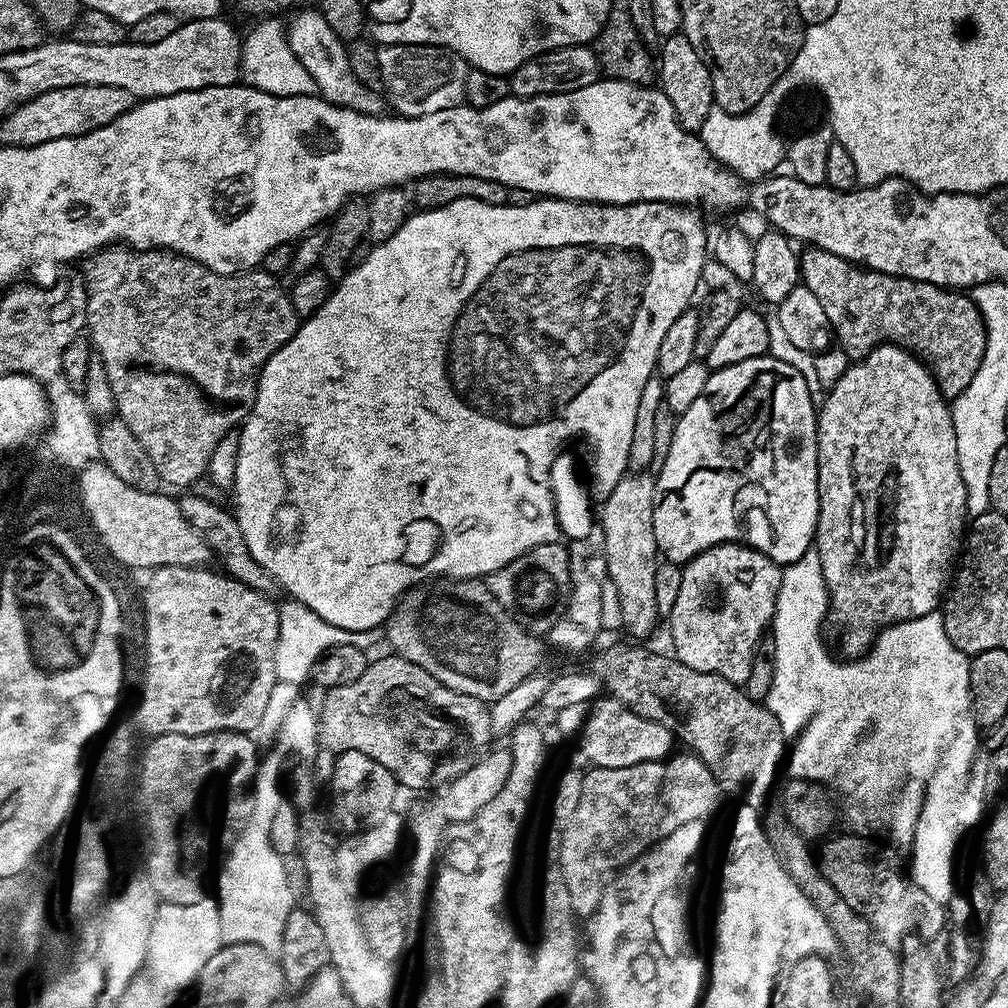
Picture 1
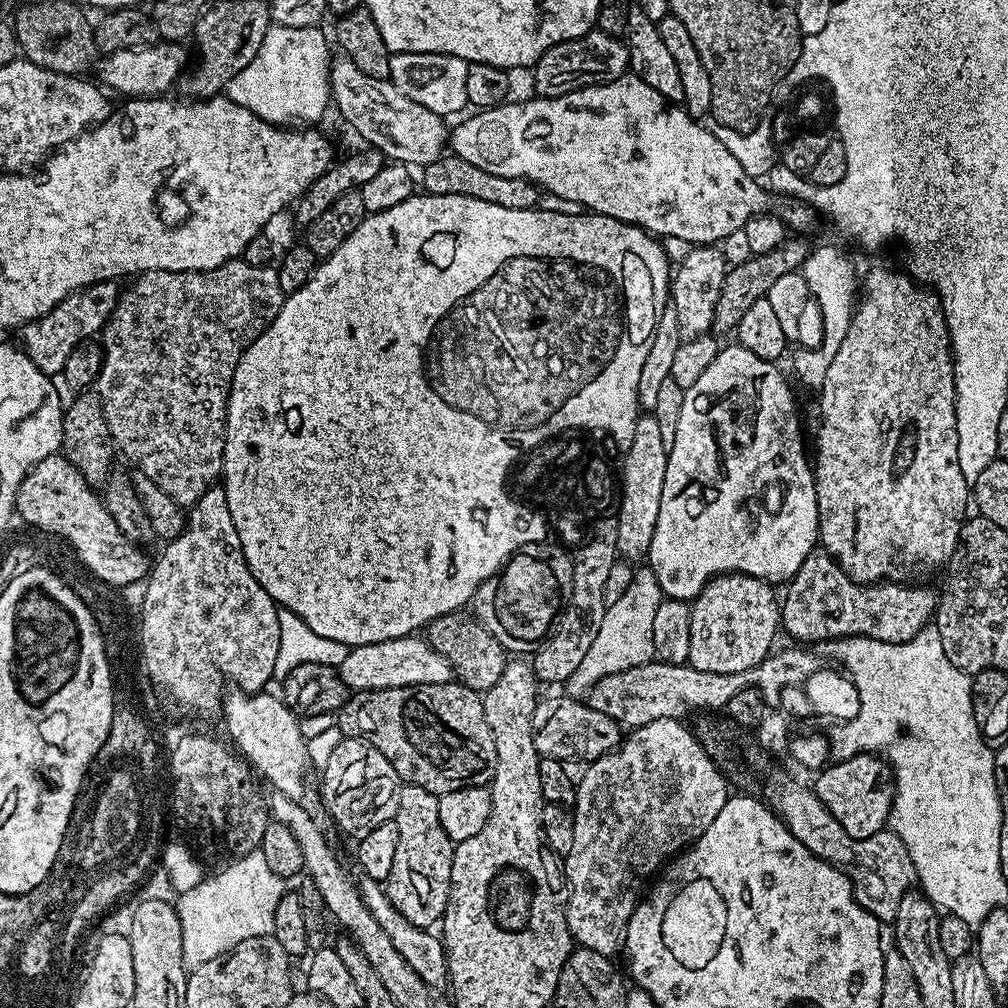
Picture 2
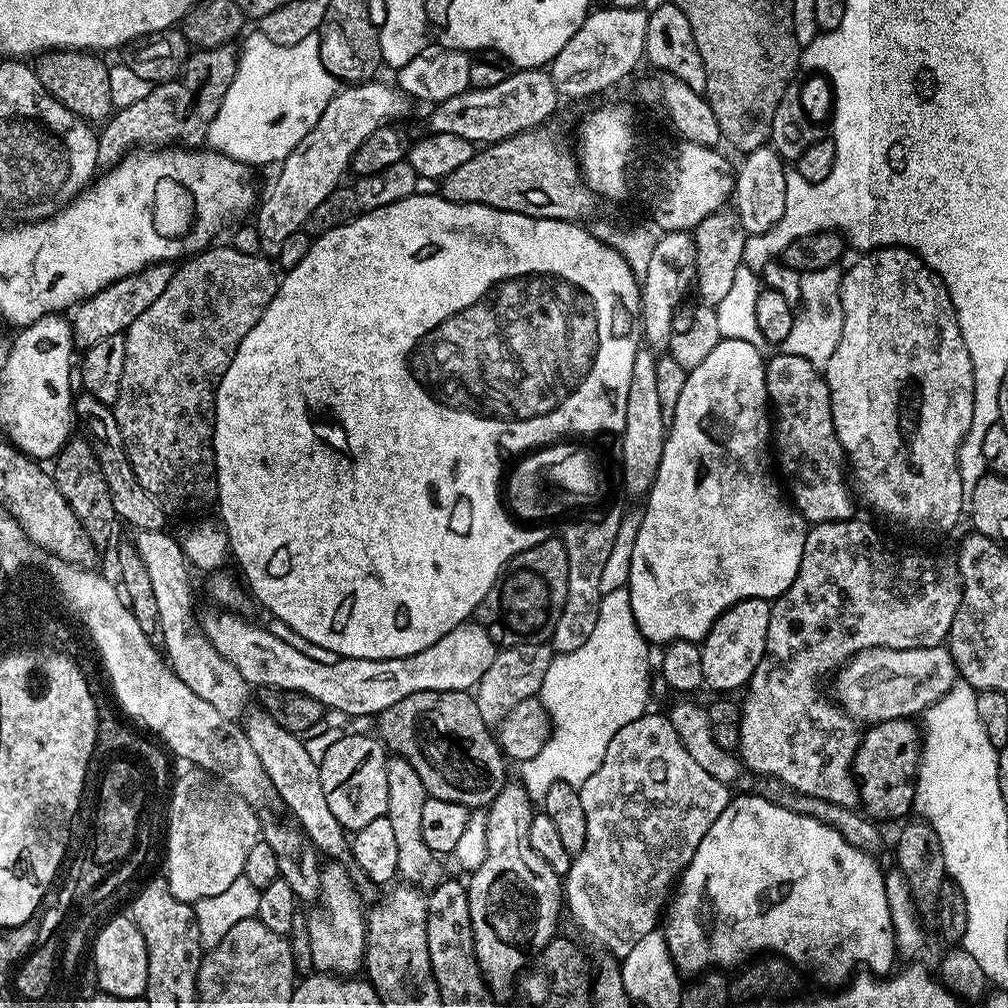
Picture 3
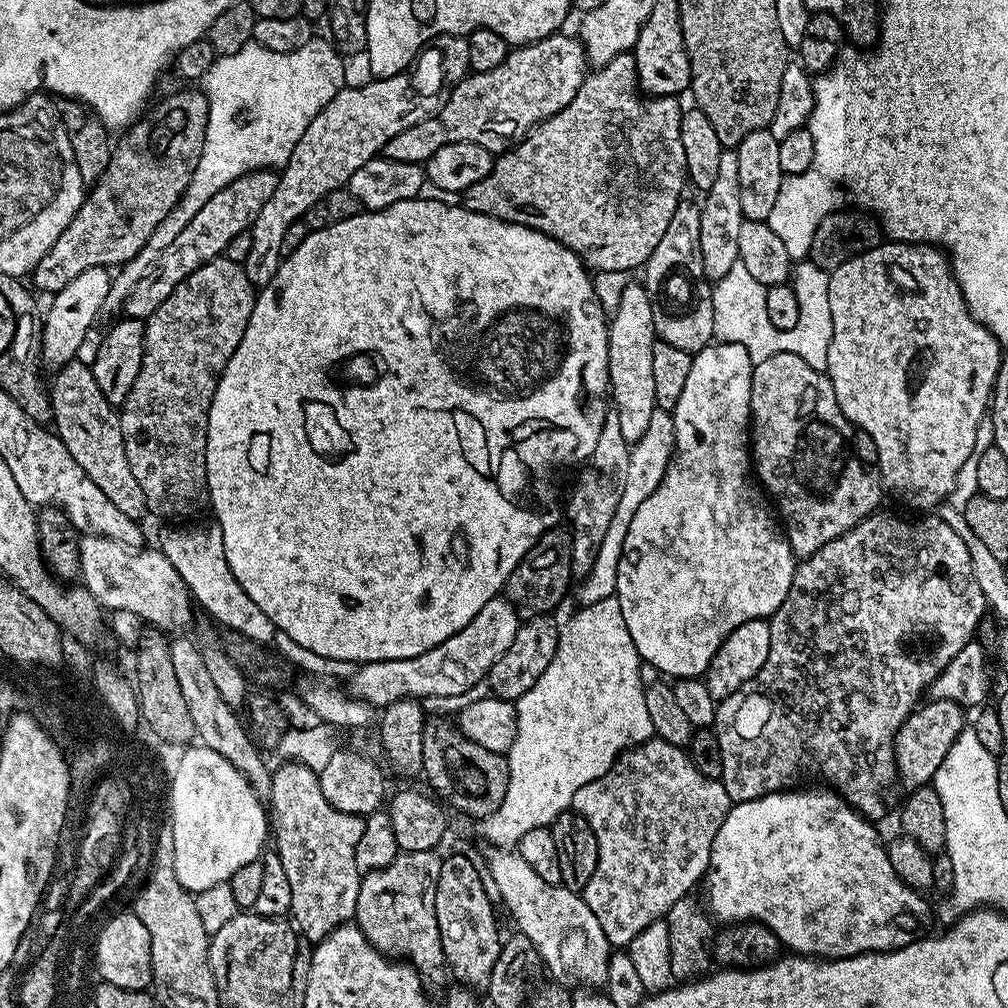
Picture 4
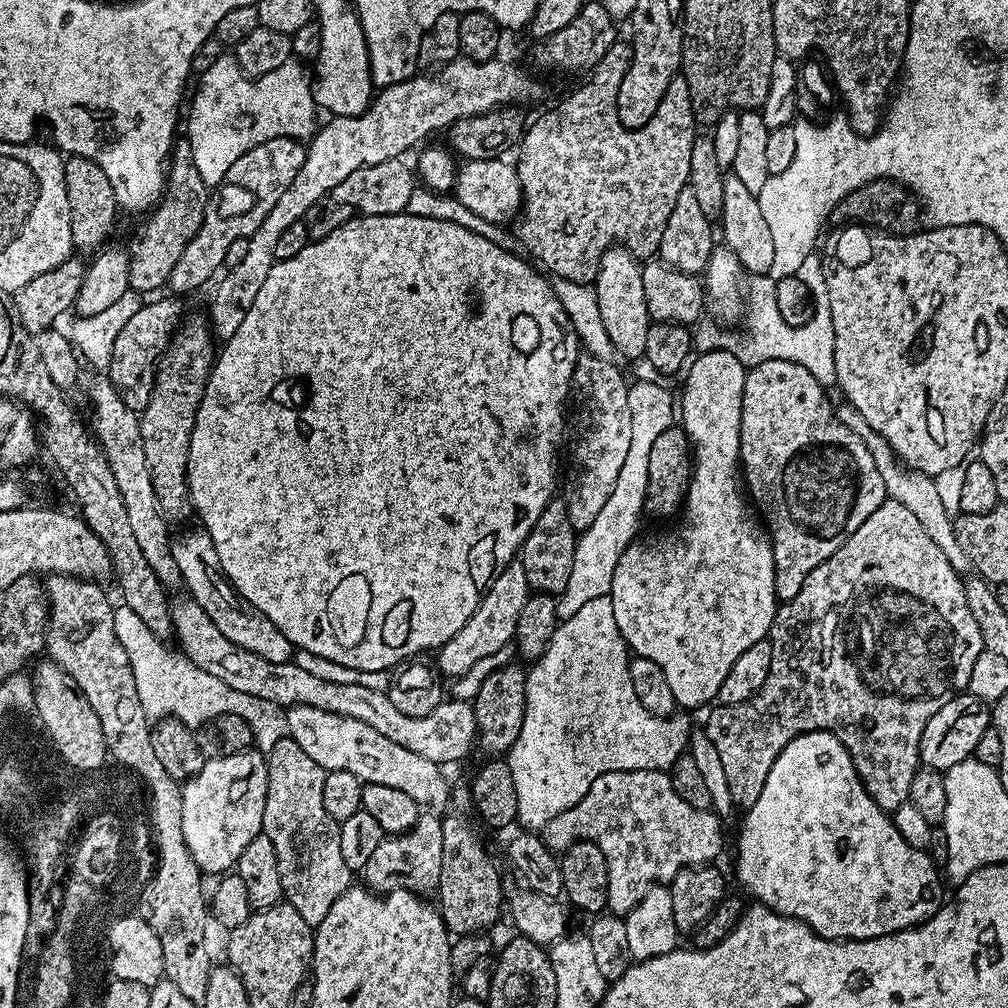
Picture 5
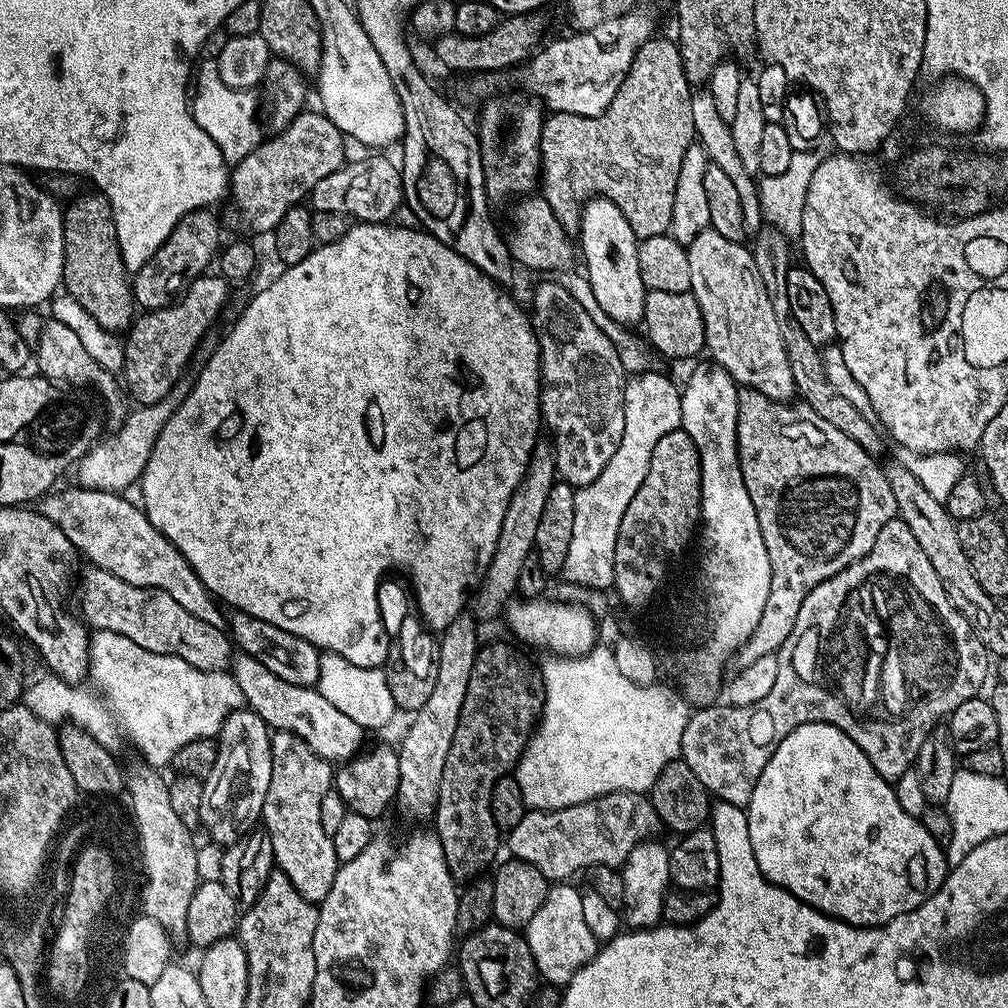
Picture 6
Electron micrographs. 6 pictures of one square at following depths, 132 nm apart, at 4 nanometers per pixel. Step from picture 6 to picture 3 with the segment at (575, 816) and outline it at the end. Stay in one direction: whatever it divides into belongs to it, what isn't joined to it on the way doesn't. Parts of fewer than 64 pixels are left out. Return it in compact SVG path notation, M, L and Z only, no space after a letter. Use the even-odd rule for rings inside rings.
M652 715L640 716L636 721L627 723L622 730L619 730L618 734L615 734L611 739L609 746L606 747L605 758L602 759L601 766L590 778L586 779L584 784L579 785L578 791L582 807L586 812L586 842L582 846L582 850L573 855L570 870L562 880L562 896L566 901L567 913L569 910L573 918L576 919L577 926L590 939L597 940L608 951L605 953L612 958L623 958L626 954L630 954L630 950L634 950L635 944L640 939L646 938L646 934L657 931L662 920L662 913L665 911L680 877L688 869L688 863L694 858L702 838L706 838L706 830L710 830L710 826L714 826L718 814L722 814L722 810L726 810L730 799L729 785L718 782L718 778L710 778L710 774L706 774L706 770L702 770L702 766L698 766L698 762L694 762L694 758L690 758L690 754L686 754L686 748L682 746L682 742L674 734L674 728L670 726L667 715Z

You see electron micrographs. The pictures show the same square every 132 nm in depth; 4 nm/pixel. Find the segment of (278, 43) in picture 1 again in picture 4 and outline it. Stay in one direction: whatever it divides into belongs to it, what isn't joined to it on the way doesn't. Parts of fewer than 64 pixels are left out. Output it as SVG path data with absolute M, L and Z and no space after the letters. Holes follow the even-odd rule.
M314 38L306 42L306 46L289 52L266 50L258 43L249 42L238 54L217 56L202 81L202 91L208 98L208 121L202 158L198 158L194 178L174 210L170 210L154 234L150 234L146 246L117 271L120 273L112 276L110 294L106 294L104 303L105 313L110 314L115 308L117 311L123 305L130 290L134 290L154 262L158 262L162 250L190 226L190 218L194 218L218 190L247 172L257 172L260 168L283 169L290 154L294 154L294 146L298 146L302 134L306 134L306 126L310 126L345 87L343 58L328 38Z

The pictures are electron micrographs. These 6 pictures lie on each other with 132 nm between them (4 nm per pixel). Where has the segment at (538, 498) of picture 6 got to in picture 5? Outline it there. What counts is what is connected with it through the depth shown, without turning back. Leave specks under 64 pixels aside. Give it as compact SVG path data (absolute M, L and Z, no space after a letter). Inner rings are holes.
M517 558L511 564L507 564L492 579L478 610L474 610L474 614L470 614L466 626L462 626L462 630L458 630L458 634L454 634L454 638L450 638L450 642L446 642L438 649L439 671L444 676L445 674L464 676L475 664L490 659L495 652L502 651L507 644L509 647L516 635L518 614L522 614L522 606L526 606L529 595L530 589L526 582L526 570L522 570L522 562Z

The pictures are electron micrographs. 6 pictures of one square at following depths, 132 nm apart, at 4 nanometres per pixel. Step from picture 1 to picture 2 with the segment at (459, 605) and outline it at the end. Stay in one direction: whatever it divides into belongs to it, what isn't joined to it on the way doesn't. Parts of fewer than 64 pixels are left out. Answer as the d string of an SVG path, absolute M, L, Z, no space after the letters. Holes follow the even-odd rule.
M463 611L440 616L427 625L426 639L429 646L452 667L455 679L467 688L483 694L490 686L494 686L494 682L498 682L506 663L506 655L500 649L501 641L491 636L475 616Z

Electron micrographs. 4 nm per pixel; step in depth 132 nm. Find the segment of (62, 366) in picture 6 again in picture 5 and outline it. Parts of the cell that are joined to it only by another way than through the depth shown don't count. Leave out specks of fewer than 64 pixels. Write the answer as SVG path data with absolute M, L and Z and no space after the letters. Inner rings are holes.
M96 374L88 384L88 396L92 402L90 426L100 449L104 452L104 457L110 462L110 470L114 470L114 482L118 482L118 494L122 494L122 503L126 506L126 514L130 527L134 530L134 538L138 541L146 562L150 562L150 570L158 574L158 582L162 582L162 586L169 593L179 593L185 587L184 578L182 570L178 568L178 563L171 554L173 537L170 531L168 532L169 521L165 520L160 512L158 498L154 498L154 482L150 478L146 450L142 450L139 415L134 410L130 410L126 402L122 402L118 390L107 375Z

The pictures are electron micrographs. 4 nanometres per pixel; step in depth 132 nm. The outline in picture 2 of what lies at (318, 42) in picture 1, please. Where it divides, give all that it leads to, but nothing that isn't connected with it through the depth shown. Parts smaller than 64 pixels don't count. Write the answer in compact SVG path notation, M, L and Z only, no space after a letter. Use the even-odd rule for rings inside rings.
M337 55L330 64L328 82L332 85L331 103L340 116L361 136L365 145L383 152L389 161L409 166L423 166L445 155L450 144L450 128L445 117L418 106L406 98L389 79L370 78L354 66L350 57Z

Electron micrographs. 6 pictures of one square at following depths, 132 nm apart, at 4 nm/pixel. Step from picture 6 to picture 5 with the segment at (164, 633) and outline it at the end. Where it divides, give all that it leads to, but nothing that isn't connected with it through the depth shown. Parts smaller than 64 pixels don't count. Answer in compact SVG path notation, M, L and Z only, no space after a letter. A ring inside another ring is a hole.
M184 594L176 599L171 601L170 607L174 640L180 643L179 651L184 659L198 666L198 670L214 674L218 682L226 682L230 690L242 690L242 694L262 698L277 706L301 704L314 706L318 710L330 710L330 714L346 718L358 718L358 722L366 722L366 726L390 738L390 742L398 742L398 746L406 746L406 750L414 750L414 754L422 754L422 758L430 758L430 762L441 766L447 766L451 760L462 759L477 743L476 715L468 700L448 698L425 717L410 717L394 708L387 691L350 682L328 682L302 670L301 666L293 662L270 662L250 650L236 646L210 622L202 606L192 600L190 595Z

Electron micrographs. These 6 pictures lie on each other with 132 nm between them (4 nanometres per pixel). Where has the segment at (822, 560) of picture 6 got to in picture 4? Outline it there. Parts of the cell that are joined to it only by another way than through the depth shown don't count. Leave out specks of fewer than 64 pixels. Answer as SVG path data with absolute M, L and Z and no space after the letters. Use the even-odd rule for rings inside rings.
M792 353L774 354L764 362L753 364L752 385L750 386L750 410L752 411L750 421L750 455L754 465L754 476L762 485L763 491L770 497L771 503L774 505L775 511L782 521L782 531L788 537L793 556L803 558L814 554L819 548L826 546L826 542L834 542L834 538L846 534L855 524L859 524L861 520L865 520L866 517L871 516L873 512L881 507L880 492L882 493L882 481L873 469L871 472L856 457L856 452L852 449L851 444L854 429L851 422L842 414L842 410L836 401L834 386L830 382L830 378L823 371L808 365L802 358Z

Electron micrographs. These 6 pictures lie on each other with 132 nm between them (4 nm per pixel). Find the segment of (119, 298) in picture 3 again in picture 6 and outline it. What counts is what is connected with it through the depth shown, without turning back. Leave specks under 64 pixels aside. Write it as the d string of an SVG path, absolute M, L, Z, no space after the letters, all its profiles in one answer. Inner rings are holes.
M315 111L299 112L290 126L261 139L260 145L231 169L230 200L232 196L233 202L240 207L240 220L250 231L275 232L286 210L301 203L326 174L334 174L344 167L344 133L324 116L323 111Z

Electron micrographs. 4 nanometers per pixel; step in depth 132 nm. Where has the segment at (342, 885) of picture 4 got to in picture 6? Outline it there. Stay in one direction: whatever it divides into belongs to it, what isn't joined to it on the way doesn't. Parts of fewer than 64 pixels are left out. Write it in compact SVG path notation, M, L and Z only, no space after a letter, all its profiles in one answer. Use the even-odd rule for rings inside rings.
M273 731L271 738L272 773L270 790L266 790L262 828L272 843L275 867L294 882L294 890L302 898L319 902L330 894L330 886L334 886L336 871L341 866L334 854L332 837L322 826L319 814L319 803L334 784L334 768L293 732Z

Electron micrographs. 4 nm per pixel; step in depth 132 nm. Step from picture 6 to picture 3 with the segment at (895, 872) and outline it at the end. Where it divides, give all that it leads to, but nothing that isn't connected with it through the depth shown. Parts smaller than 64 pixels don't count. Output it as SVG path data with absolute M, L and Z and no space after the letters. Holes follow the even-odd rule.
M740 796L737 800L736 797L729 799L726 810L722 810L714 826L706 830L706 838L702 838L694 858L688 863L688 869L680 877L662 920L666 946L672 955L672 961L676 963L677 972L703 974L709 970L736 970L757 954L775 954L788 963L795 964L797 969L805 973L808 971L820 984L843 985L857 970L867 970L881 978L889 975L897 967L898 953L894 938L894 922L890 922L890 906L886 906L884 872L876 865L876 859L875 855L850 846L850 842L846 842L846 838L842 838L842 834L838 834L838 830L834 830L829 824L803 816L801 812L794 812L791 807L784 805L783 808L780 804L771 804L764 796Z

